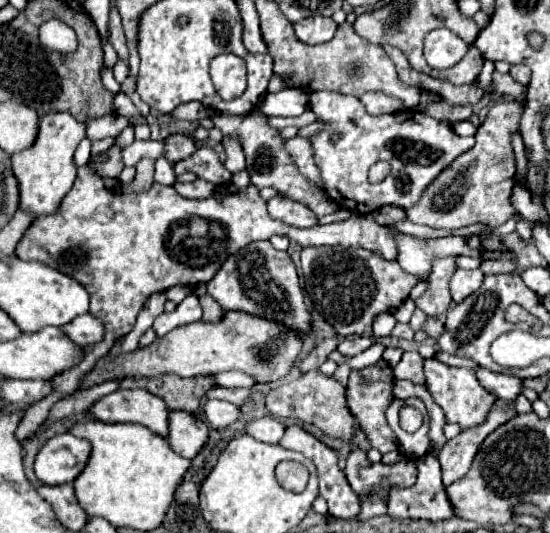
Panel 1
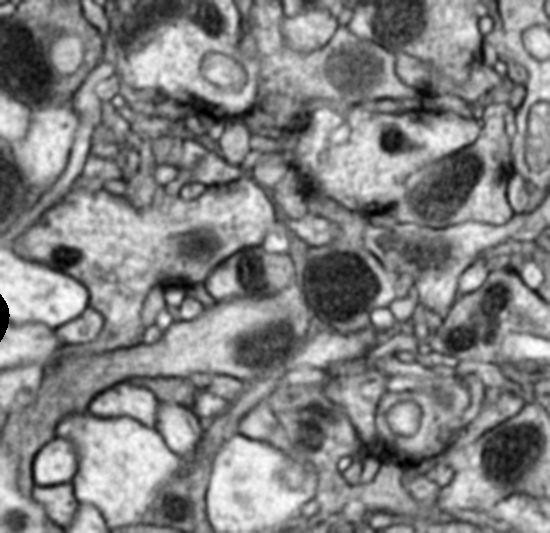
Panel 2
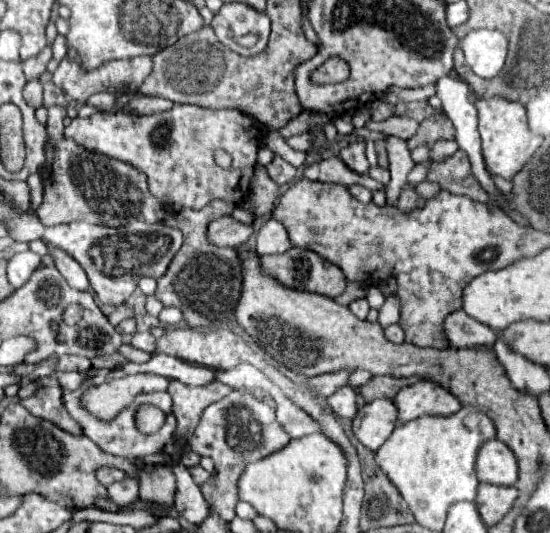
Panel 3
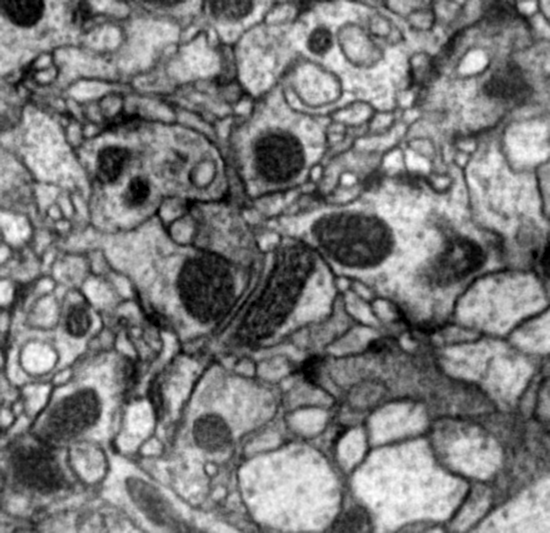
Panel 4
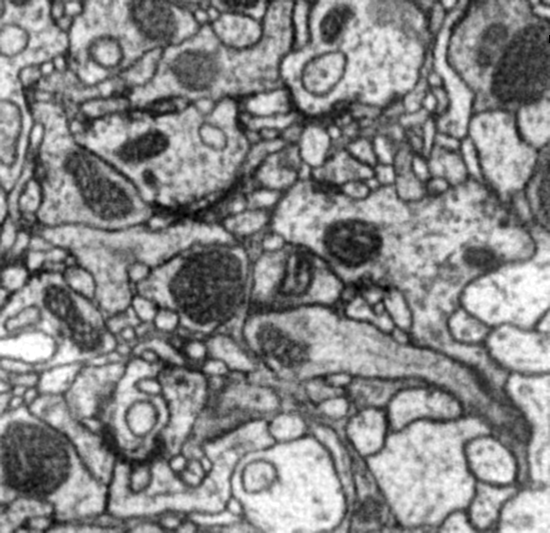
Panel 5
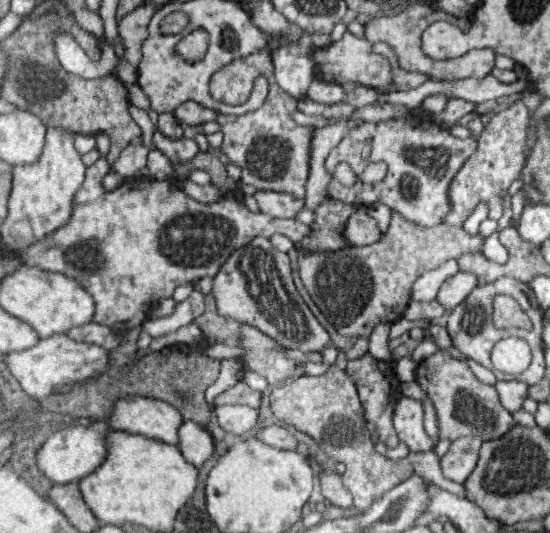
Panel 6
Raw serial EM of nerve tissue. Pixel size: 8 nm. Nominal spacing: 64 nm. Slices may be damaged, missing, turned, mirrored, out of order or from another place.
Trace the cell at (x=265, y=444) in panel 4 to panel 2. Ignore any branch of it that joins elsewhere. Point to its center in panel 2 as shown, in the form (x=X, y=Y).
(x=260, y=424)

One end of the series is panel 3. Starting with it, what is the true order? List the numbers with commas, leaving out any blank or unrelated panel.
3, 2, 5, 1, 6, 4

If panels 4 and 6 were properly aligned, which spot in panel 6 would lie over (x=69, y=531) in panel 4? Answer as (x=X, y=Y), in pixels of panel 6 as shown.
(x=480, y=531)

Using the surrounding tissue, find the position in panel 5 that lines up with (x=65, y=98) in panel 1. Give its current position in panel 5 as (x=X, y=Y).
(x=484, y=98)

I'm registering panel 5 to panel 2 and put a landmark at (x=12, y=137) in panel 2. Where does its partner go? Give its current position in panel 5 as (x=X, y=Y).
(x=537, y=137)

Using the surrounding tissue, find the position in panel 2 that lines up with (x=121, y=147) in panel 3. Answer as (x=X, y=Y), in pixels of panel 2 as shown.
(x=428, y=147)

